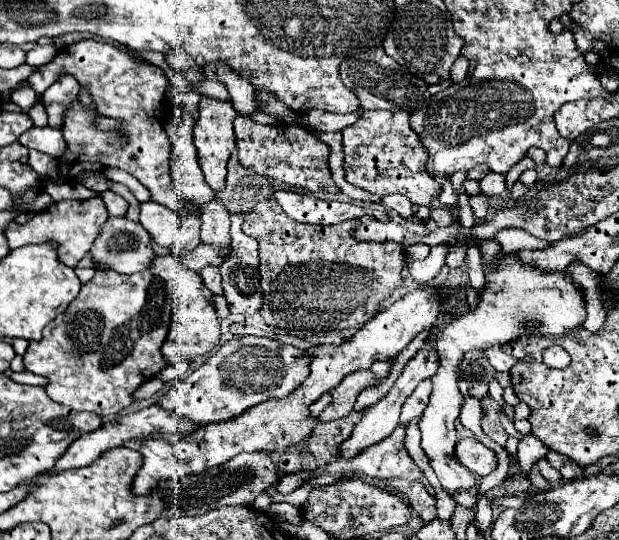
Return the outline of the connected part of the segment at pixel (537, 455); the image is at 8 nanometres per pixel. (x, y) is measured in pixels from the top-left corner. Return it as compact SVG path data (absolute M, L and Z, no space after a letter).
M534 434L526 436L526 438L518 444L518 462L520 462L522 470L528 472L534 462L538 462L540 458L546 456L546 452L548 452L548 448L546 448L544 442L540 442L540 438L536 438Z

